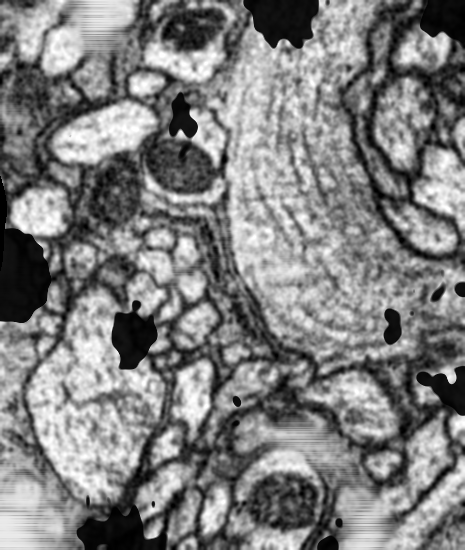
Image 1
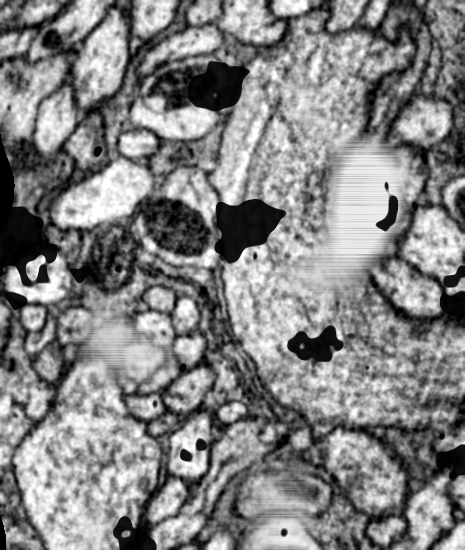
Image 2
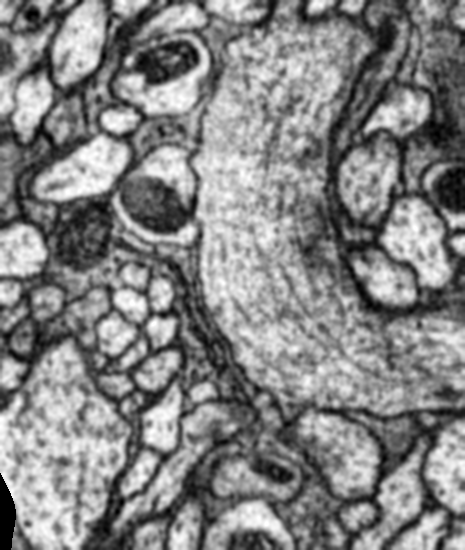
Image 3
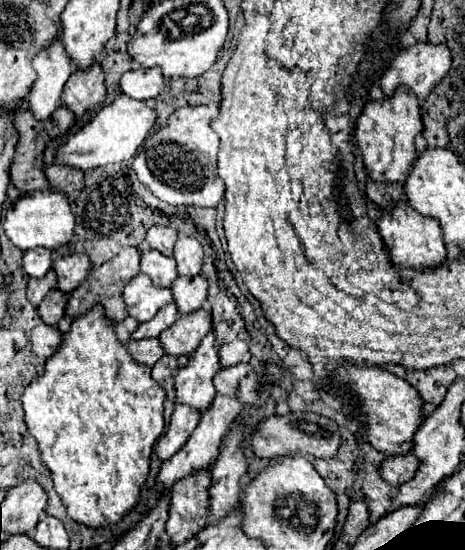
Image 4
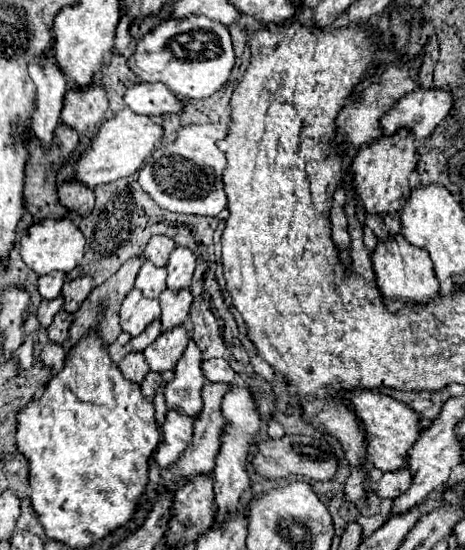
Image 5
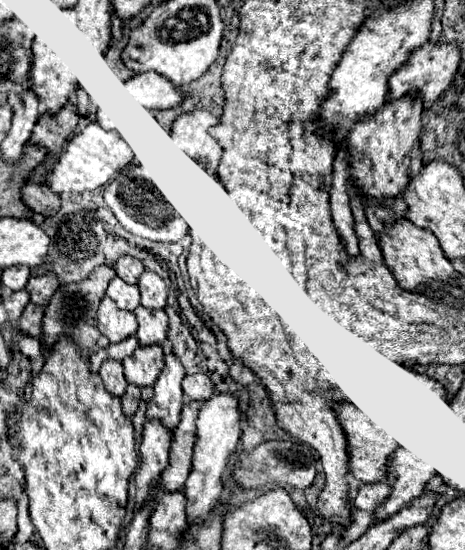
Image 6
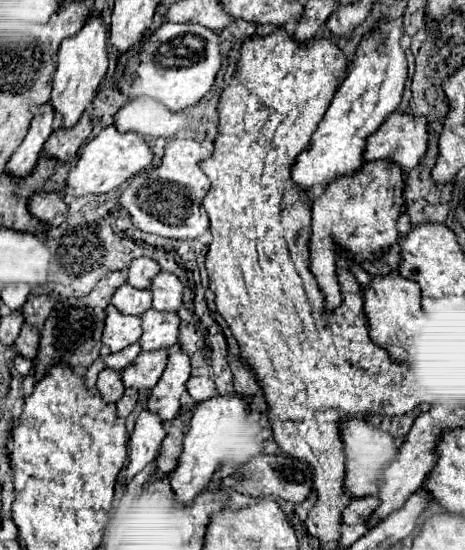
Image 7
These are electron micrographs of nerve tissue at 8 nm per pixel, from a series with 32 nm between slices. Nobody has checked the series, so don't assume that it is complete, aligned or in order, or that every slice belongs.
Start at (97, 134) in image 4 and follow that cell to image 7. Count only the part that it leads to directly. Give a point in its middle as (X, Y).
(111, 158)

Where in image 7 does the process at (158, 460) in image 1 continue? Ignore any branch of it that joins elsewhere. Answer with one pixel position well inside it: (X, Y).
(147, 440)

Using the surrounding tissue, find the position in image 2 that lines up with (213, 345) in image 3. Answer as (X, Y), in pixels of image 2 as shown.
(241, 366)

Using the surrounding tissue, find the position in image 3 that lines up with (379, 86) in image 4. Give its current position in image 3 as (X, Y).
(361, 134)

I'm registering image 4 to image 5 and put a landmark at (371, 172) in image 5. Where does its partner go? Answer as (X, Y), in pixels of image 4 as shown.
(374, 142)

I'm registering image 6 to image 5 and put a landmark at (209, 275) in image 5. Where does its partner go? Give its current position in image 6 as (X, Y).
(180, 298)

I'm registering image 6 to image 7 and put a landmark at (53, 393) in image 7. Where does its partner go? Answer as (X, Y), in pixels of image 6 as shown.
(61, 377)

